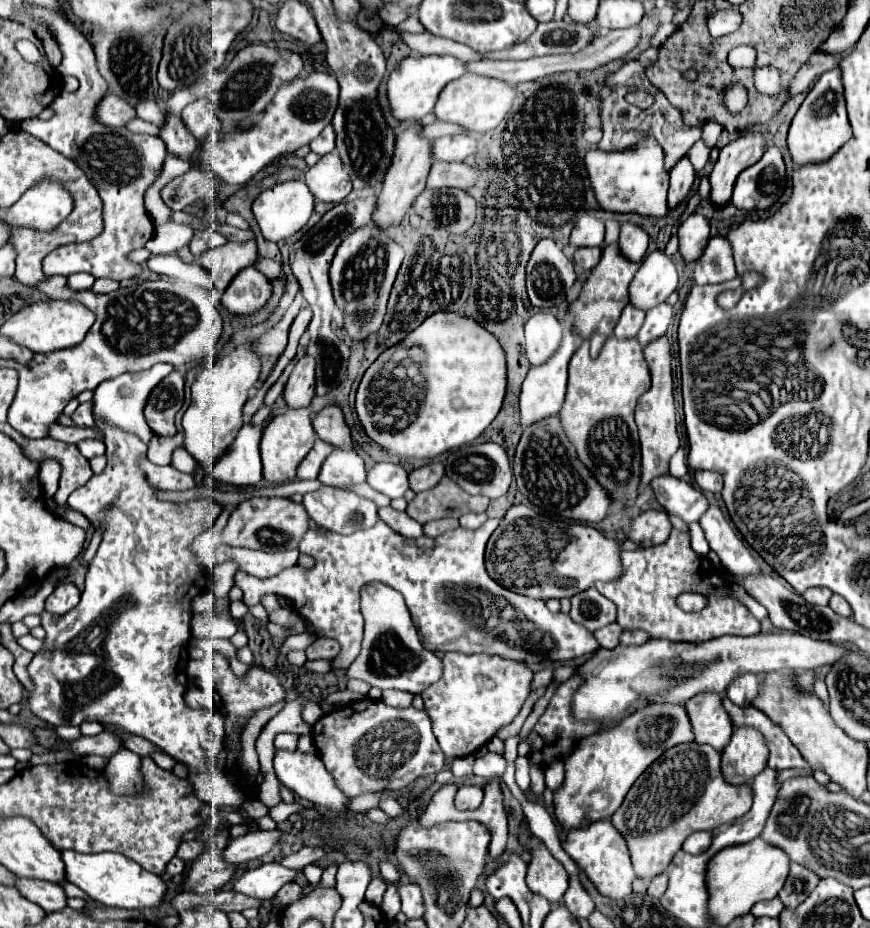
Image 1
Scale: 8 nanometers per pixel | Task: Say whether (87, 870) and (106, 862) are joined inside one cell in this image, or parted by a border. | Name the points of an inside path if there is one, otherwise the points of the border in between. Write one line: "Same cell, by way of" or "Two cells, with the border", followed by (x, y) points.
Same cell, by way of (96, 871)

